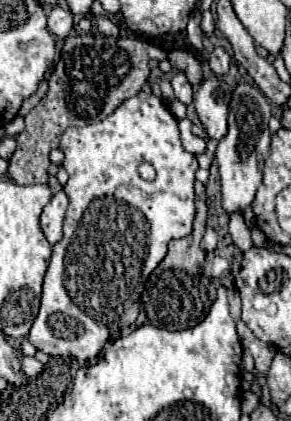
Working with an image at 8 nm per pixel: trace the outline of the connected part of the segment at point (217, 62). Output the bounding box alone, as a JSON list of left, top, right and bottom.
[210,48,230,76]

